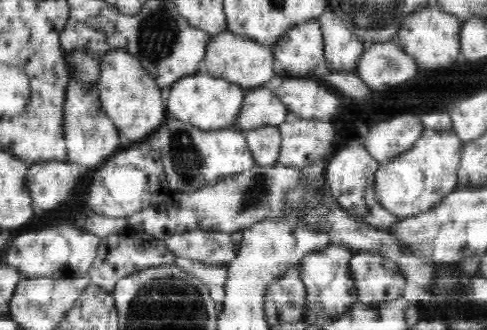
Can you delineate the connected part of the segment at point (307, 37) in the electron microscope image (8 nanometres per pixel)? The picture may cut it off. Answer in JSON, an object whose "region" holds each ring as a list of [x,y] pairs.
{"region":[[[309,20],[302,24],[296,25],[293,29],[286,31],[273,45],[274,59],[281,63],[285,73],[291,75],[305,75],[313,71],[324,59],[324,37],[318,20]]]}

